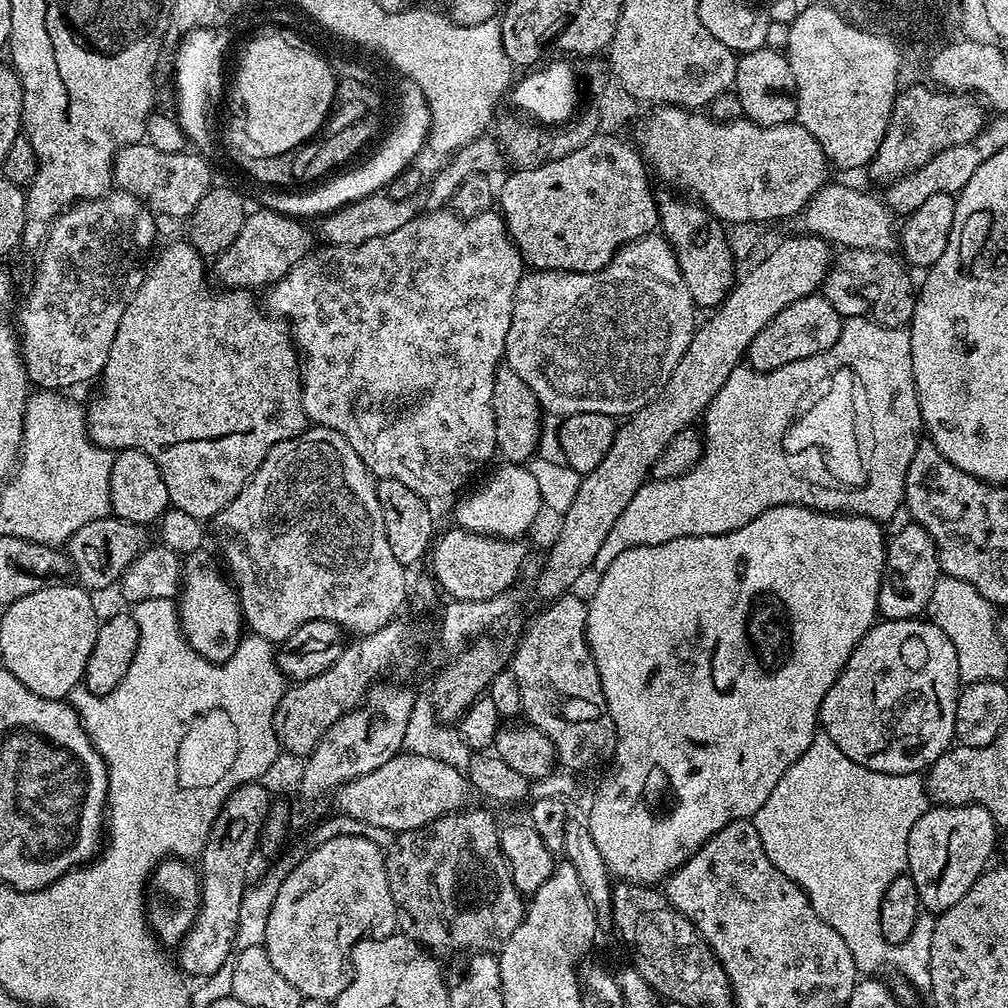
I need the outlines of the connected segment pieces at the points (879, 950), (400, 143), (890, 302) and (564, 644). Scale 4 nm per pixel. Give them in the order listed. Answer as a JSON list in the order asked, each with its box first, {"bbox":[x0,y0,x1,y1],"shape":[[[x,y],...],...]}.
[{"bbox":[751,734,930,994],"shape":[[[817,734],[810,742],[810,746],[806,746],[806,754],[802,754],[802,758],[798,758],[798,762],[794,762],[794,766],[790,766],[790,770],[786,770],[786,774],[782,774],[782,778],[778,778],[778,786],[774,786],[770,798],[766,798],[762,810],[758,810],[755,816],[751,817],[751,821],[758,830],[758,838],[762,838],[762,850],[766,850],[766,858],[770,858],[770,862],[774,862],[774,866],[778,866],[778,870],[782,870],[782,874],[786,874],[786,878],[793,880],[808,895],[808,901],[814,914],[818,914],[818,918],[822,918],[822,922],[826,922],[826,926],[833,928],[842,938],[842,942],[846,942],[852,955],[852,965],[856,968],[857,973],[880,974],[883,968],[893,968],[894,971],[901,972],[922,994],[928,994],[930,993],[930,962],[928,959],[914,960],[912,958],[914,952],[909,945],[887,944],[880,929],[878,910],[882,902],[882,894],[886,894],[886,886],[890,886],[890,882],[894,882],[894,878],[905,875],[908,866],[910,826],[914,826],[914,824],[912,816],[884,816],[884,774],[872,776],[873,772],[874,770],[866,770],[866,766],[858,766],[858,762],[850,762],[850,758],[846,758],[846,754],[842,754],[842,750],[838,750],[838,746],[834,746],[834,742],[830,742],[828,736]]]},{"bbox":[258,79,432,218],"shape":[[[407,79],[405,81],[406,91],[400,96],[400,108],[398,110],[398,118],[390,132],[381,144],[380,148],[362,165],[346,172],[340,172],[324,181],[321,181],[318,185],[315,185],[314,189],[304,194],[290,194],[294,192],[287,192],[284,190],[271,190],[263,189],[262,193],[258,196],[258,204],[263,208],[268,208],[272,212],[282,213],[287,216],[295,216],[297,218],[309,218],[308,216],[326,216],[331,212],[338,210],[339,208],[358,201],[362,197],[379,193],[382,189],[387,187],[387,184],[401,173],[405,168],[411,167],[413,160],[420,152],[425,149],[428,141],[429,128],[432,125],[432,119],[430,118],[429,104],[426,102],[425,94],[423,94],[421,87],[418,86],[413,80]]]},{"bbox":[822,248,918,328],"shape":[[[869,248],[841,251],[829,268],[827,278],[824,279],[822,294],[831,302],[834,310],[838,310],[841,318],[862,316],[866,320],[875,320],[877,324],[885,324],[887,328],[903,328],[911,325],[918,288],[915,283],[912,285],[912,276],[907,272],[909,269],[899,259],[896,261],[896,258],[895,255],[875,252]]]},{"bbox":[510,594,616,770],"shape":[[[565,594],[551,601],[544,609],[533,618],[528,629],[521,636],[520,641],[516,644],[516,653],[510,656],[510,671],[514,674],[514,678],[518,678],[518,690],[522,690],[522,716],[528,723],[538,726],[538,730],[542,730],[542,734],[546,734],[546,738],[550,738],[550,742],[554,742],[554,750],[556,751],[556,759],[565,769],[576,770],[572,768],[588,768],[591,764],[596,764],[599,760],[611,761],[616,754],[616,727],[614,726],[614,718],[610,718],[610,710],[606,706],[606,698],[602,694],[602,682],[598,674],[598,666],[592,657],[592,651],[588,645],[588,635],[586,634],[586,618],[588,617],[588,606],[585,601],[580,600],[574,595]]]}]

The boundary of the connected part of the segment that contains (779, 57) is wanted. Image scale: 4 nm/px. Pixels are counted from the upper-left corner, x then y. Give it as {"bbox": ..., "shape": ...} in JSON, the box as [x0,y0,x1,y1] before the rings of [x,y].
{"bbox":[734,46,796,126],"shape":[[[767,46],[745,52],[736,62],[734,91],[741,100],[743,115],[762,126],[791,124],[796,115],[796,79],[787,55]]]}

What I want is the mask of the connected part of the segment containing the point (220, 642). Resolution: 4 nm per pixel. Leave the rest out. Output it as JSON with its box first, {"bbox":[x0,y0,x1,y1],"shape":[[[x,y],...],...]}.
{"bbox":[178,552,243,663],"shape":[[[204,552],[185,559],[182,566],[182,585],[178,596],[180,627],[196,652],[208,661],[220,663],[233,656],[243,632],[243,612],[233,585],[210,564]]]}

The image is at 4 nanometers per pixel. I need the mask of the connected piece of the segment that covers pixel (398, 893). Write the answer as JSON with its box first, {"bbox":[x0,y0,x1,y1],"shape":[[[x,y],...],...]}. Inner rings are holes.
{"bbox":[386,807,526,954],"shape":[[[465,807],[459,812],[449,812],[447,816],[440,816],[433,824],[422,826],[413,832],[401,832],[392,841],[392,847],[386,852],[386,878],[390,882],[390,894],[394,898],[396,907],[396,922],[399,931],[410,937],[417,944],[433,953],[460,952],[456,954],[471,954],[473,952],[495,953],[518,930],[518,926],[524,917],[526,907],[525,897],[514,886],[514,878],[510,874],[510,866],[500,849],[500,828],[496,820],[484,808]]]}

